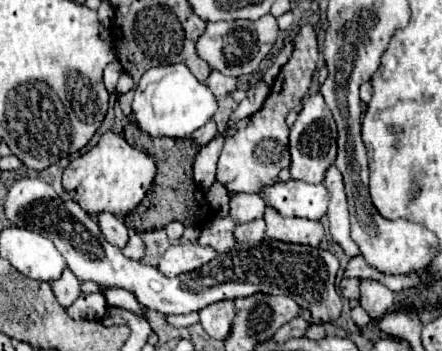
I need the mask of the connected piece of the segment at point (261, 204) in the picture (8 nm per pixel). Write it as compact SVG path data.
M233 193L229 205L229 216L235 223L262 218L266 209L264 200L258 194Z

